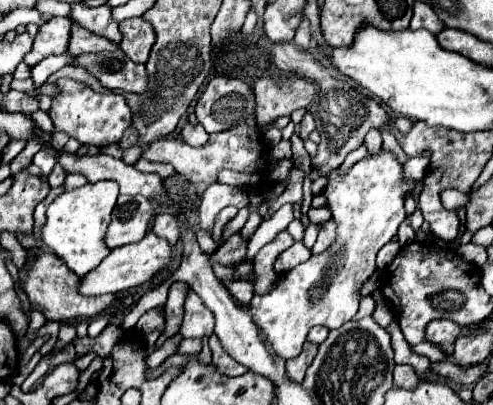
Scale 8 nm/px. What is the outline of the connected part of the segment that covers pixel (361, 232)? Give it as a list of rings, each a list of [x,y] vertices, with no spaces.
[[[380,149],[376,155],[368,155],[360,159],[346,173],[334,171],[328,177],[328,185],[322,195],[326,197],[328,207],[332,211],[332,219],[338,225],[336,241],[324,253],[312,255],[308,261],[280,275],[276,281],[276,287],[270,293],[254,295],[250,301],[250,315],[254,323],[258,325],[258,329],[262,329],[266,343],[272,345],[276,355],[284,359],[292,359],[302,351],[306,335],[314,325],[326,325],[336,329],[354,317],[360,303],[360,287],[376,271],[376,253],[396,235],[398,225],[406,219],[404,197],[410,195],[412,189],[414,189],[414,183],[404,179],[402,163],[398,163],[396,155],[386,149]]]

